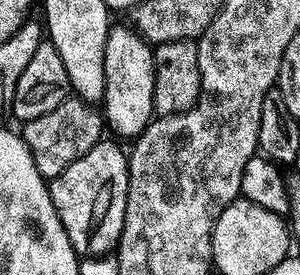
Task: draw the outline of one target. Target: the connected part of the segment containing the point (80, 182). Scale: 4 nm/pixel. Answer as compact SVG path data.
M104 138L73 166L50 181L51 201L69 234L69 242L76 253L101 256L110 253L123 233L125 202L127 201L127 166L129 156L122 152L116 141Z

